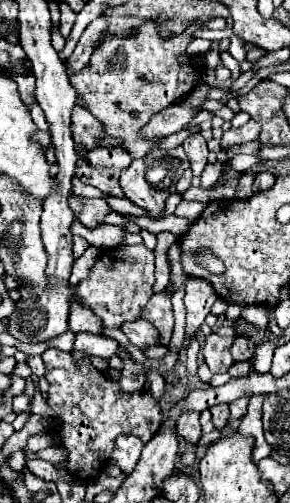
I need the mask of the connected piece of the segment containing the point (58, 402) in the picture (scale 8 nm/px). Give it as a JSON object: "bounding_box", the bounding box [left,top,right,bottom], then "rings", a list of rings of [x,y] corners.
{"bounding_box":[43,348,161,482],"rings":[[[49,348],[43,354],[45,362],[45,378],[49,380],[49,398],[47,404],[59,416],[59,428],[55,428],[55,436],[59,444],[69,452],[67,460],[61,464],[67,472],[75,474],[81,482],[95,480],[115,446],[115,436],[133,434],[143,442],[159,430],[161,426],[161,410],[145,390],[141,394],[123,394],[115,380],[105,378],[105,374],[97,372],[91,360],[85,356],[81,360],[73,360],[71,352],[63,352],[57,348]]]}

